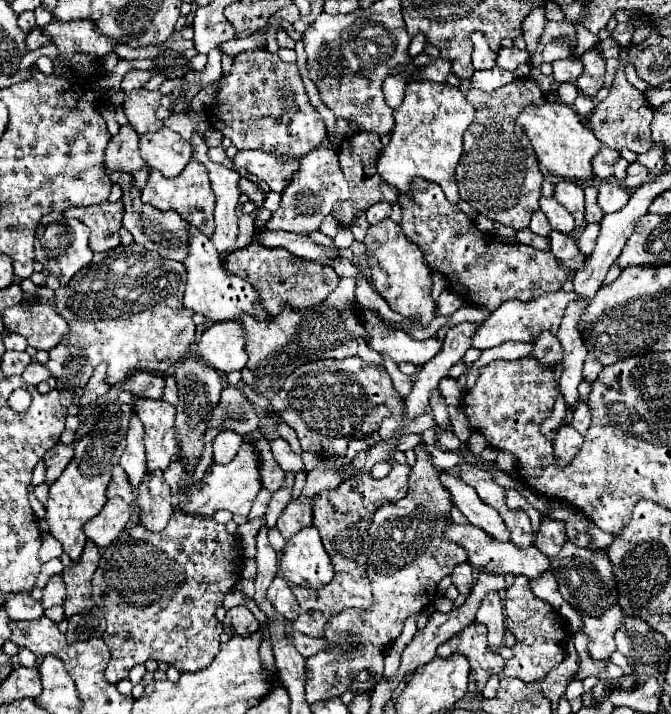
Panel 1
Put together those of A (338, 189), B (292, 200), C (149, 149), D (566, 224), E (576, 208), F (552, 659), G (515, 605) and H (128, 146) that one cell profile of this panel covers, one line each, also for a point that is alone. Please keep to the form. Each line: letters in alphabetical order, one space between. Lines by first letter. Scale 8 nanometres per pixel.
A B
C
D
E
F G
H

